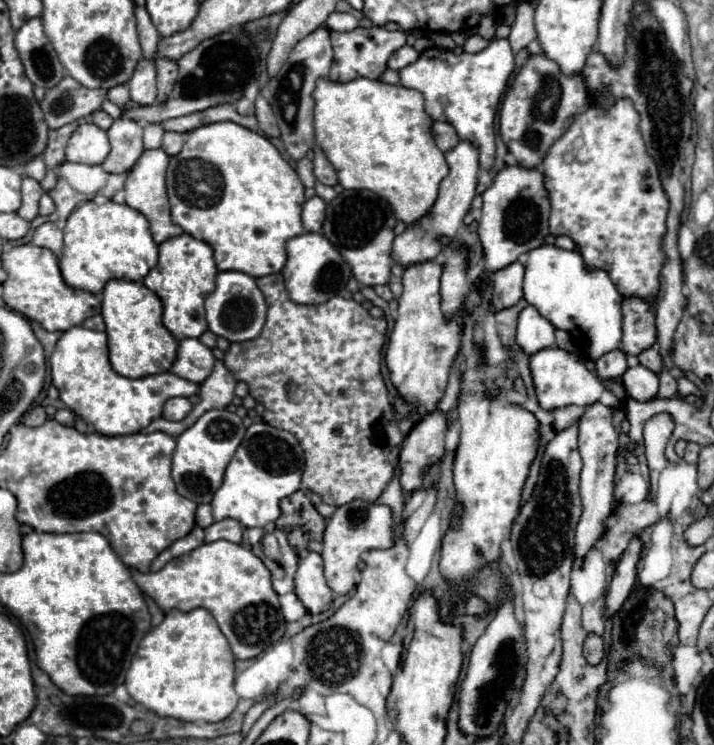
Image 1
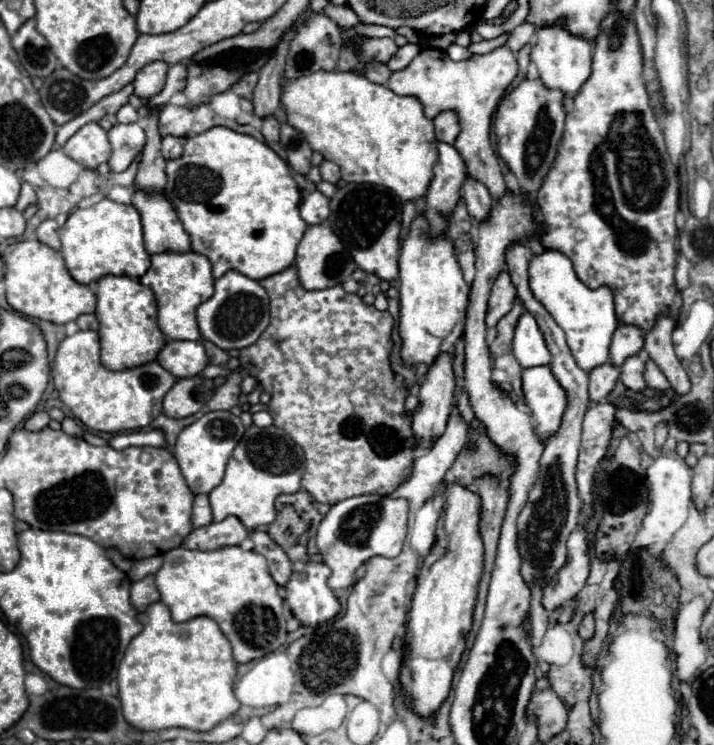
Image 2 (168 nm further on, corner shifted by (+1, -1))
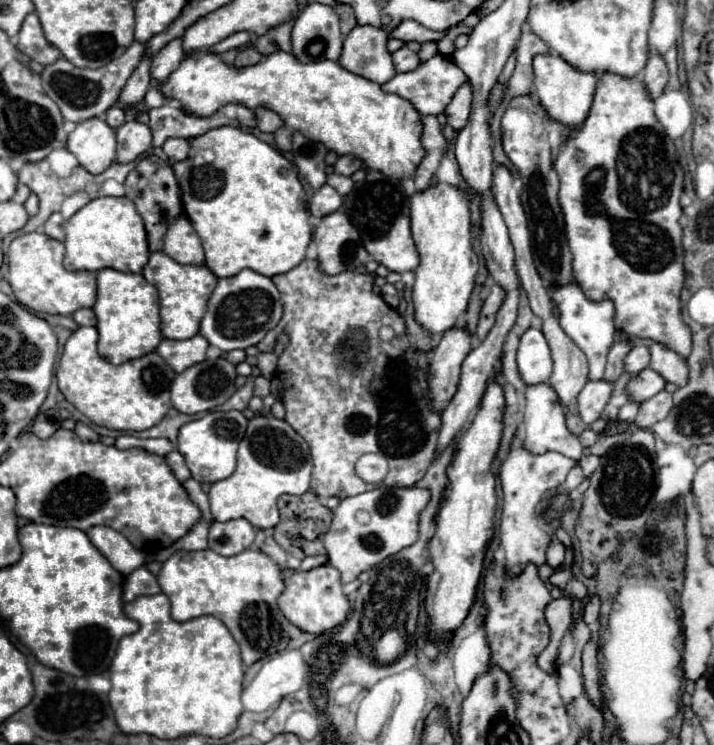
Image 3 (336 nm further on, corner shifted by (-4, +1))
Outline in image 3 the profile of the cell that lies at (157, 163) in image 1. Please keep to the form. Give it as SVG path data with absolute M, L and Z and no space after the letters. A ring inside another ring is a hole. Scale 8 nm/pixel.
M179 216L169 222L169 230L163 238L163 252L179 264L203 264L203 248L197 232L187 216Z

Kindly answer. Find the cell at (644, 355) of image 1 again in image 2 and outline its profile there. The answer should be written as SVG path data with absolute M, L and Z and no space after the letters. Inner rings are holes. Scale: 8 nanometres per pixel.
M646 360L646 372L644 372L644 380L646 380L646 386L652 388L652 390L658 390L658 392L664 392L670 388L666 376L660 372L660 368L656 368L656 364L652 360Z

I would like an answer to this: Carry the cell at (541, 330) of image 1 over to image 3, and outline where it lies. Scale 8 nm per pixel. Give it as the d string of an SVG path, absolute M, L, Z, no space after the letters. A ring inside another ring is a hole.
M529 328L521 336L517 364L519 364L519 374L525 384L549 382L553 360L551 360L551 350L541 330Z

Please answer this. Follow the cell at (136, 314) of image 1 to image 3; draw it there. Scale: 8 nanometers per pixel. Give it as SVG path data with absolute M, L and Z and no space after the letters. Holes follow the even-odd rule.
M99 270L97 272L97 302L93 306L99 330L99 354L111 364L123 364L133 358L141 358L155 352L163 340L159 324L159 298L155 286L151 286L143 274L119 272L119 270Z

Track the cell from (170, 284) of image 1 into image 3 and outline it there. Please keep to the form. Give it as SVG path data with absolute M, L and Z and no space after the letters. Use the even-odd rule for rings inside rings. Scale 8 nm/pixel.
M153 252L149 264L143 268L143 276L149 284L159 290L161 300L161 334L165 338L185 340L199 332L199 322L205 314L205 306L213 286L217 286L217 276L207 266L197 264L179 264L163 252Z

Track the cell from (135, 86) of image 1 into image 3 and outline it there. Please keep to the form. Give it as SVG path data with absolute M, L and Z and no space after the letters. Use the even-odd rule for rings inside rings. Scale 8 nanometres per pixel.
M181 38L171 40L165 48L161 48L155 58L153 58L153 66L151 66L151 78L157 80L159 84L165 84L169 74L173 74L173 70L177 70L177 66L183 60L185 50L181 48Z

